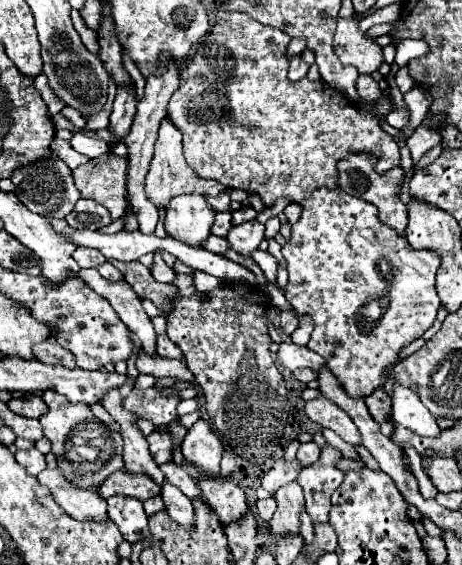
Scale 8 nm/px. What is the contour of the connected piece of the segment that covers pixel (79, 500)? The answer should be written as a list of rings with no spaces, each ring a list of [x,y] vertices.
[[[44,469],[38,475],[38,483],[46,485],[58,505],[74,519],[94,519],[94,521],[104,521],[108,519],[106,513],[106,499],[98,495],[98,487],[88,487],[82,489],[74,483],[70,483],[58,469]]]

